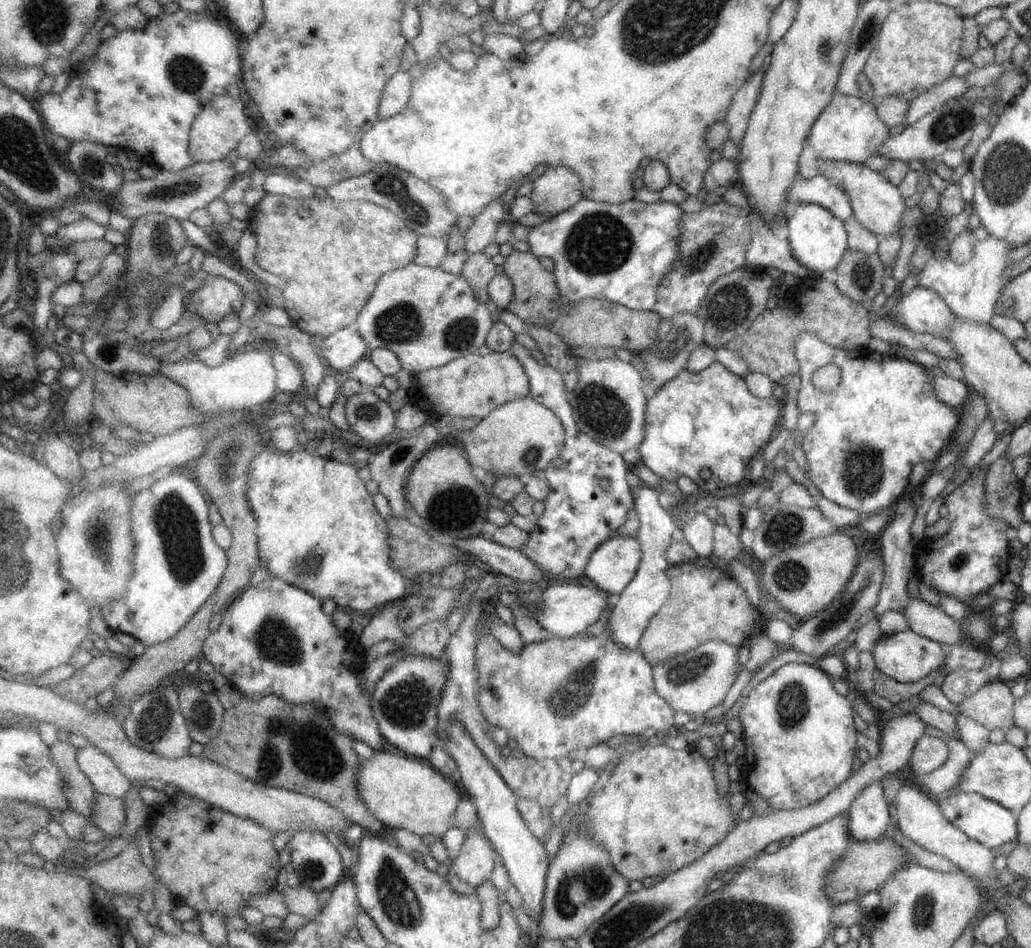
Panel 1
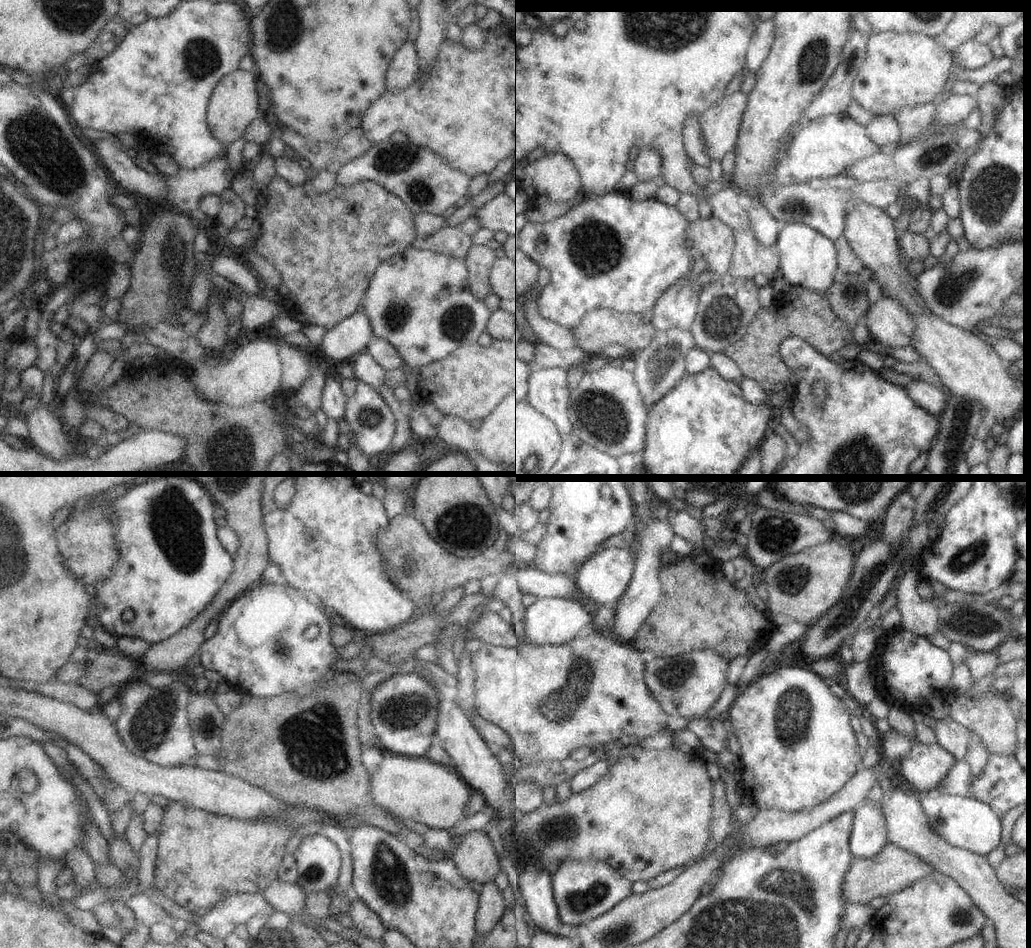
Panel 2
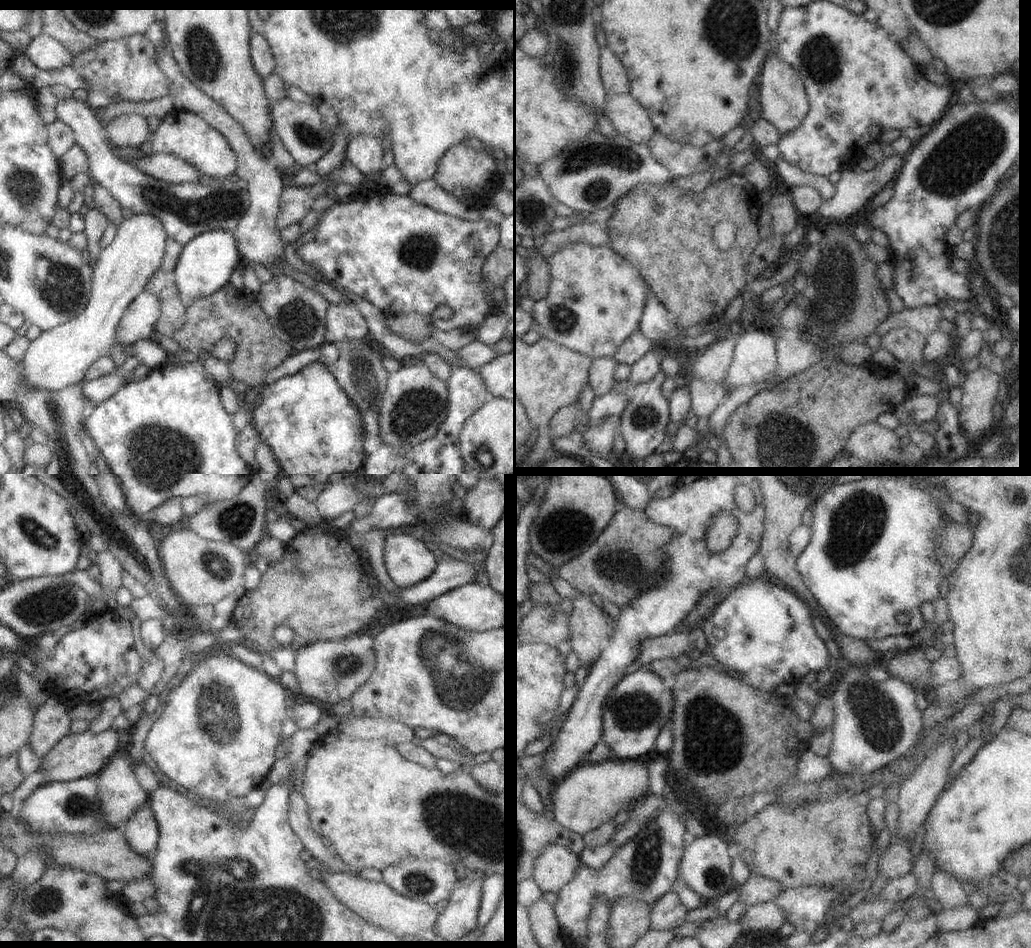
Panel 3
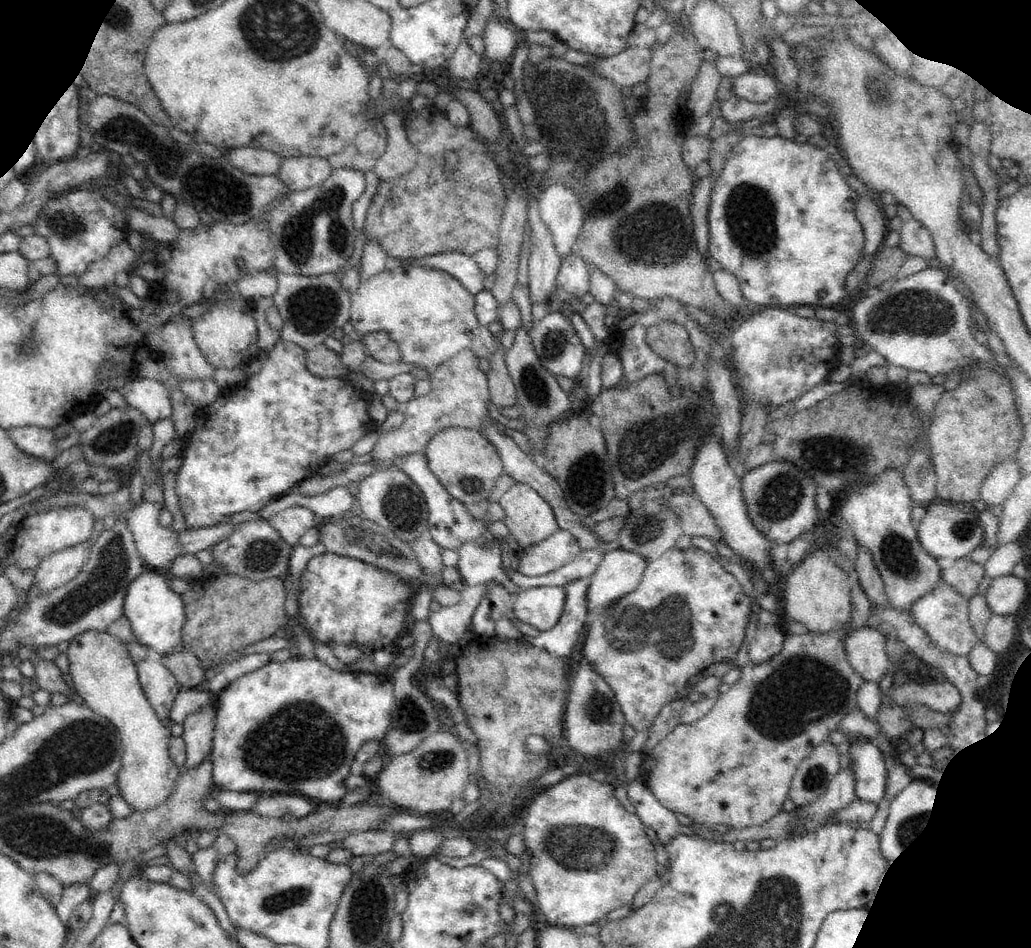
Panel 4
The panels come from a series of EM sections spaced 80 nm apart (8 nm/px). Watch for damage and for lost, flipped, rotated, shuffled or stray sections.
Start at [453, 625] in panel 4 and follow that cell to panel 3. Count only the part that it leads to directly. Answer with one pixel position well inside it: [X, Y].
[335, 498]

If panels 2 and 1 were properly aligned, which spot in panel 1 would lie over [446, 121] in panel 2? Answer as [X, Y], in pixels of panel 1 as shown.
[447, 149]

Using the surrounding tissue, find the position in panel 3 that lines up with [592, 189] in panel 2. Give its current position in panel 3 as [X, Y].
[426, 188]

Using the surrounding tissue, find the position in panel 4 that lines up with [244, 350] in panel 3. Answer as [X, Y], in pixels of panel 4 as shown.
[252, 615]

